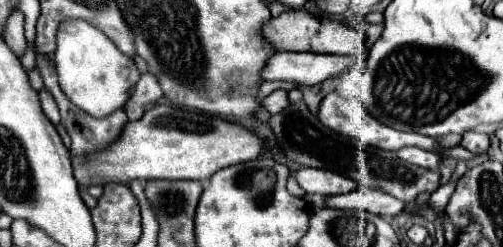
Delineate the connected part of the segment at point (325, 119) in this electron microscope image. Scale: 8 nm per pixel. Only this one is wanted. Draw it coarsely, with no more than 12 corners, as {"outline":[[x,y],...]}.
{"outline":[[329,92],[319,120],[369,146],[437,150],[433,138],[375,120],[357,100]]}

